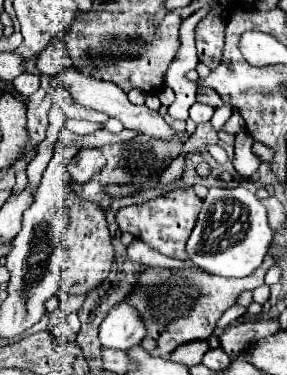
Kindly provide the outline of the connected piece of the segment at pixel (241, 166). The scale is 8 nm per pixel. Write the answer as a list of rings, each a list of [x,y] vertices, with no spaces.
[[[240,134],[236,136],[234,148],[236,148],[236,154],[234,154],[234,160],[232,160],[234,170],[238,172],[240,178],[248,180],[258,170],[258,166],[262,162],[258,160],[258,156],[252,154],[252,140],[240,140]]]

